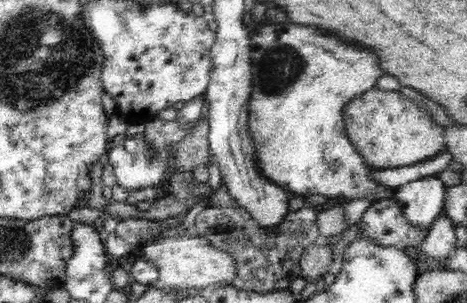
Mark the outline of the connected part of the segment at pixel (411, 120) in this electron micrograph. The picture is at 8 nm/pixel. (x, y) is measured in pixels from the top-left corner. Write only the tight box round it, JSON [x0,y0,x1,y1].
[344,87,446,170]

